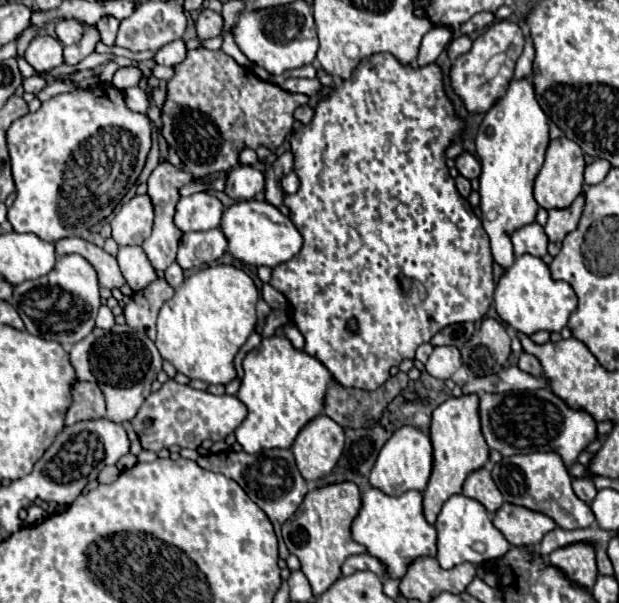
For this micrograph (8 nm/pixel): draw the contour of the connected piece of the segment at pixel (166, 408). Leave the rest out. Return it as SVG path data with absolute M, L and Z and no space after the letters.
M169 378L159 392L149 394L137 416L131 420L131 426L137 432L145 450L159 452L161 448L169 448L173 444L181 448L197 448L205 440L225 440L231 432L235 432L235 428L245 420L245 416L247 408L239 404L237 396L213 396L209 392L193 390L191 386L177 384Z

